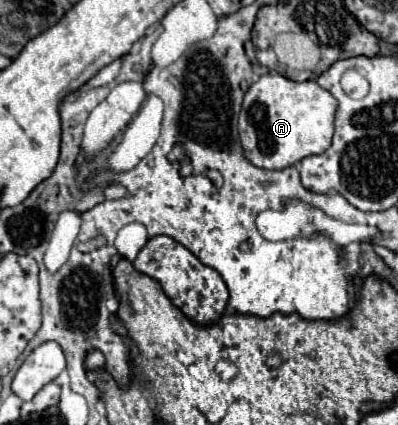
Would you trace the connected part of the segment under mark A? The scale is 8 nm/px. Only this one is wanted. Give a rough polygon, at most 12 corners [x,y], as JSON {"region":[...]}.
{"region":[[255,81],[243,155],[285,169],[331,147],[337,101],[317,81]]}

